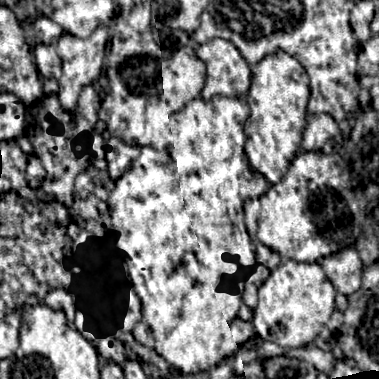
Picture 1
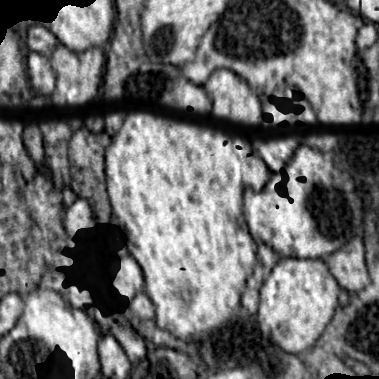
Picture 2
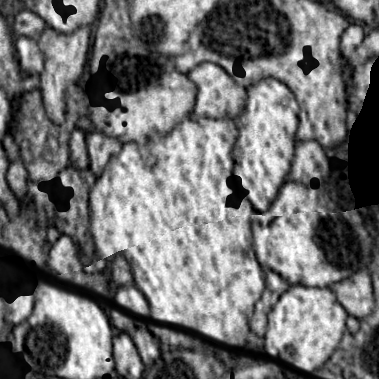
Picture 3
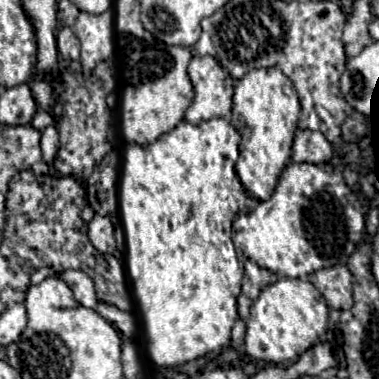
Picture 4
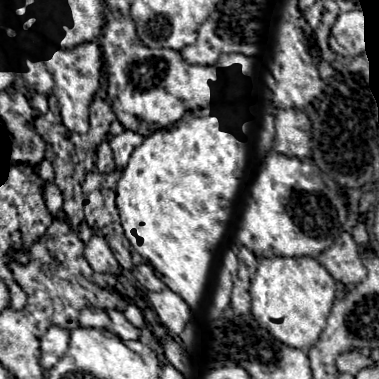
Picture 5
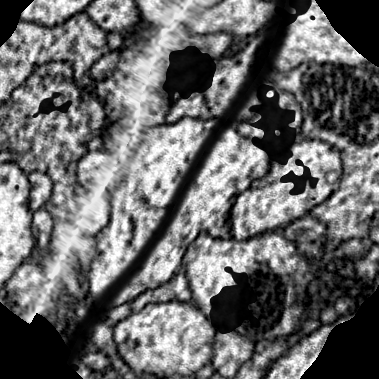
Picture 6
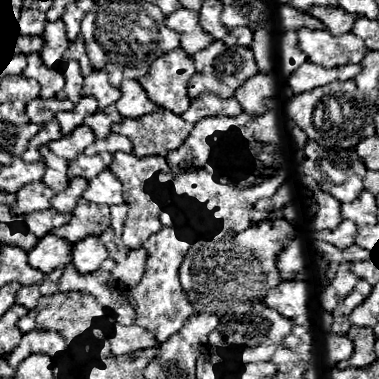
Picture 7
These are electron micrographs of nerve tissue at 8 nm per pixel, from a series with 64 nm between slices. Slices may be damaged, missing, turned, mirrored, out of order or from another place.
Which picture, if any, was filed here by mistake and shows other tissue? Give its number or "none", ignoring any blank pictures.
7

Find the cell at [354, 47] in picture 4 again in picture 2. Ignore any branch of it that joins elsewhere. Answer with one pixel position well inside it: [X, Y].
[367, 36]

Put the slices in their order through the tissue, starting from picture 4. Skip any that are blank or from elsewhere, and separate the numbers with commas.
4, 6, 1, 3, 2, 5

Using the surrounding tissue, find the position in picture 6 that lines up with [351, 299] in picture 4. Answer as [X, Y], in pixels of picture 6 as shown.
[233, 371]

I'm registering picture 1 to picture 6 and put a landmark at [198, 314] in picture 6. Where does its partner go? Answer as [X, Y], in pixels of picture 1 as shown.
[299, 264]

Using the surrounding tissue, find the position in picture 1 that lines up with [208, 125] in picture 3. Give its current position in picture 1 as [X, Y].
[219, 101]

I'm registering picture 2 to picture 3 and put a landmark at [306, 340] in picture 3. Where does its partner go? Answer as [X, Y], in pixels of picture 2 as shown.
[298, 317]

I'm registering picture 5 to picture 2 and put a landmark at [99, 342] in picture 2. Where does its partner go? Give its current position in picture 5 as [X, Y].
[159, 370]

